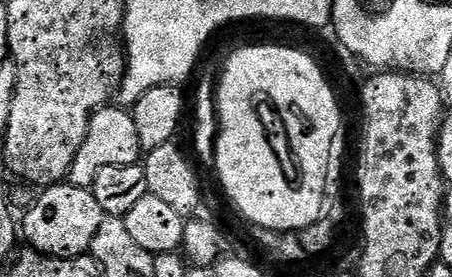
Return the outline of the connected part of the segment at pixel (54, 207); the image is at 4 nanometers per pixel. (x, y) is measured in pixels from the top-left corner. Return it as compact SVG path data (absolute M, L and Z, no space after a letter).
M70 183L48 185L42 190L43 193L31 205L31 210L21 217L21 237L27 240L32 250L36 253L44 253L46 257L81 257L90 250L93 239L105 220L105 214L101 203L92 195L90 189L82 189Z

